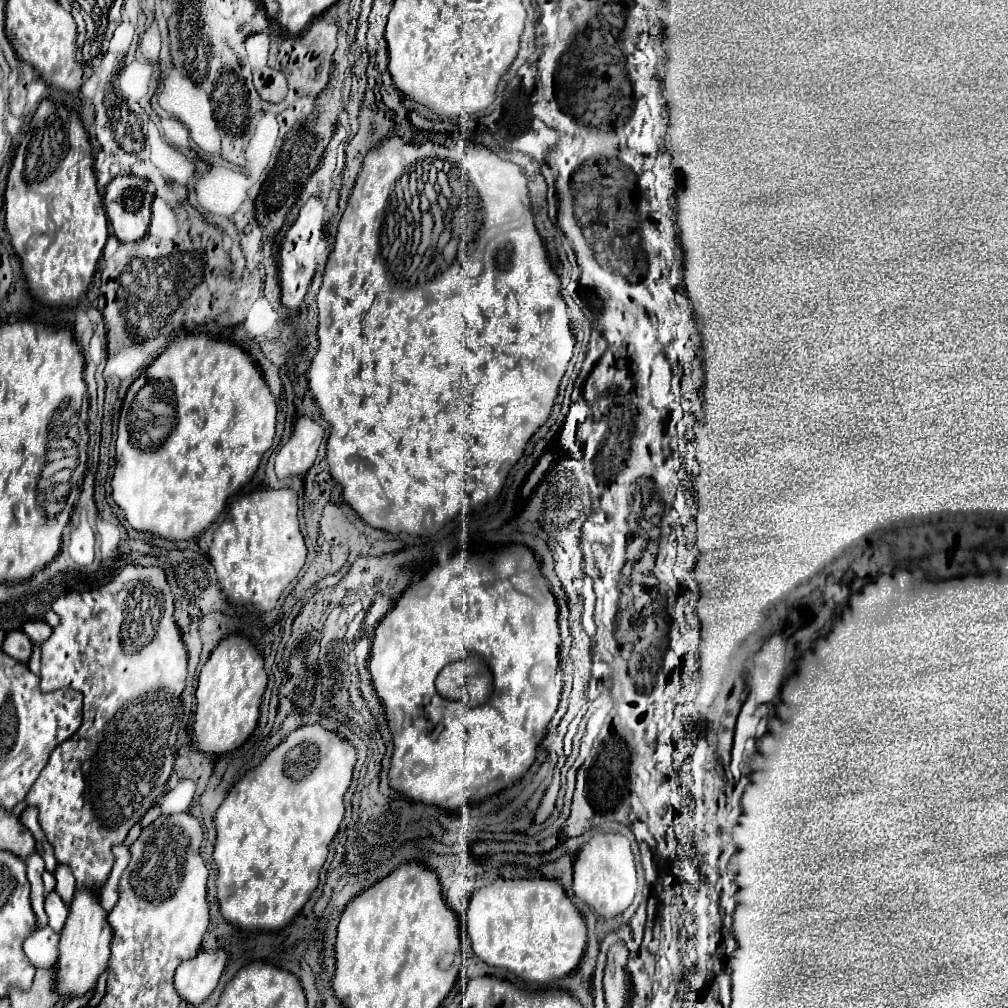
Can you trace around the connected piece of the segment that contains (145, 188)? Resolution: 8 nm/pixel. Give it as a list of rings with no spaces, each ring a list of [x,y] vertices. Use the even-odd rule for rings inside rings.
[[[116,176],[104,192],[104,210],[120,242],[138,242],[146,236],[152,220],[152,200],[154,190],[150,184],[138,176]]]

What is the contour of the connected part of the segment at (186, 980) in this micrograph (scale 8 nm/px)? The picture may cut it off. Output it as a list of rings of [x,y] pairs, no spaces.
[[[200,950],[196,958],[182,962],[174,974],[174,986],[180,998],[190,1004],[204,1002],[216,988],[226,960],[224,950]]]

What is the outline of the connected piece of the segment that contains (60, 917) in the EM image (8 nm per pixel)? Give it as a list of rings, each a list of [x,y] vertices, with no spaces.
[[[50,892],[46,896],[46,902],[44,902],[44,910],[48,914],[48,926],[54,930],[54,932],[60,932],[64,922],[66,922],[66,916],[68,916],[68,906],[60,900],[60,896],[56,892]]]

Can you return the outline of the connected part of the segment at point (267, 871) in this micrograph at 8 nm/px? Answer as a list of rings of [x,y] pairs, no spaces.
[[[314,724],[292,730],[262,762],[246,772],[226,794],[214,816],[218,866],[218,904],[224,920],[240,930],[282,930],[308,902],[328,856],[328,844],[344,818],[344,794],[358,760],[356,748],[338,734]]]

